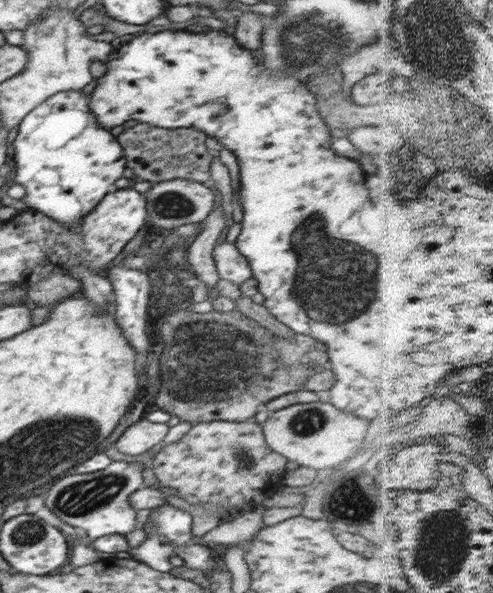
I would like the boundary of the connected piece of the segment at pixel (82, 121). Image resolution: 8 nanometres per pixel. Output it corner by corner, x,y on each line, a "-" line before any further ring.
64,91
50,96
31,110
18,125
14,146
15,182
26,190
21,202
31,209
60,222
64,228
76,228
93,212
106,194
114,191
114,182
122,178
127,160
110,130
104,130
90,110
91,94

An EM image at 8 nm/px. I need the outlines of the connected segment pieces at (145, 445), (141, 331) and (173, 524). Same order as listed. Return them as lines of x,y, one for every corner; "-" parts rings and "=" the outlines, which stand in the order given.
142,418
129,426
113,444
122,454
137,456
151,449
169,433
169,426
=
118,260
113,265
106,269
108,281
111,282
114,291
114,313
117,323
122,330
122,336
130,342
130,346
134,346
134,350
138,352
138,356
146,355
150,347
145,330
146,326
146,312
148,312
148,302
150,302
150,278
148,274
138,270
130,270
123,266
=
166,502
154,507
149,518
155,529
129,554
158,572
168,573
173,568
169,558
177,556
175,548
192,540
193,516

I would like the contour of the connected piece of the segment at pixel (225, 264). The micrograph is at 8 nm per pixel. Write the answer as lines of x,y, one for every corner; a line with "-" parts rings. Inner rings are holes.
220,240
212,253
220,277
237,285
253,277
249,263
240,253
234,243
228,243
226,240

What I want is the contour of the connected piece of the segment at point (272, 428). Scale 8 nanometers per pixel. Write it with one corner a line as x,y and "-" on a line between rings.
319,400
308,404
293,404
273,411
261,424
267,445
288,461
296,462
299,467
314,470
338,468
350,454
354,454
367,433
371,423
365,418
356,418
338,410
330,403

